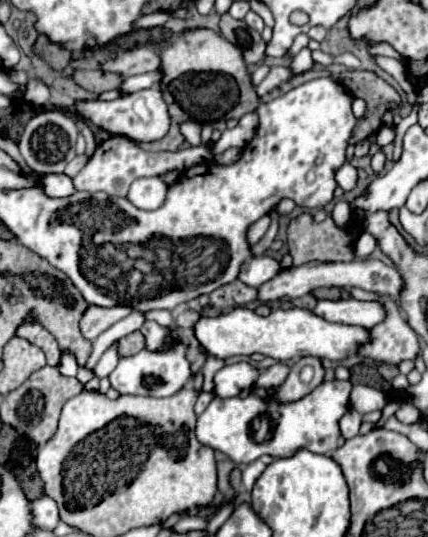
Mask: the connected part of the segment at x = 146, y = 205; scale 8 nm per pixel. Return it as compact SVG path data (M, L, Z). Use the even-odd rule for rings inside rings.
M140 178L134 180L130 190L128 190L128 200L142 210L154 210L162 206L166 198L168 186L162 182L162 178Z

